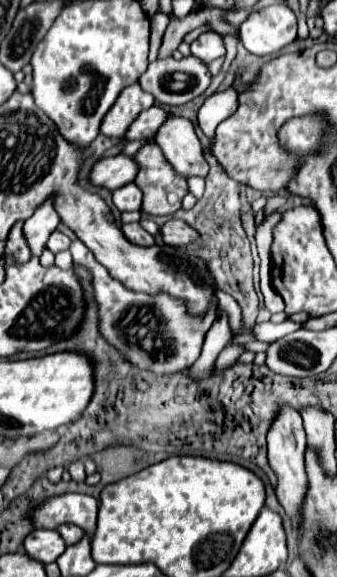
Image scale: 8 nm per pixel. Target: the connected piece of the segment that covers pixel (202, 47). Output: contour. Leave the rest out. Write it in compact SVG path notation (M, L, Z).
M214 31L210 33L204 33L200 35L194 43L192 43L192 55L202 59L202 63L210 63L218 57L224 57L226 49L224 49L224 43L222 43L222 37Z

